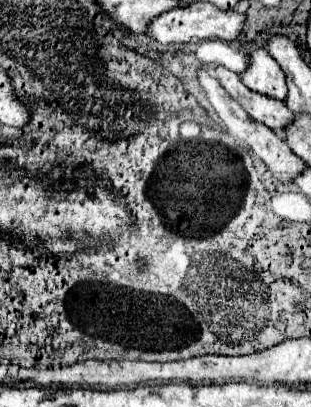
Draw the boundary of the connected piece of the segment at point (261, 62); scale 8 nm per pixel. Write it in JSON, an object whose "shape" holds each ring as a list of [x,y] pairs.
{"shape":[[[255,48],[253,52],[249,52],[249,64],[247,70],[241,72],[241,80],[245,86],[249,86],[249,90],[255,90],[259,94],[279,100],[285,100],[287,96],[285,76],[281,68],[263,48]]]}

